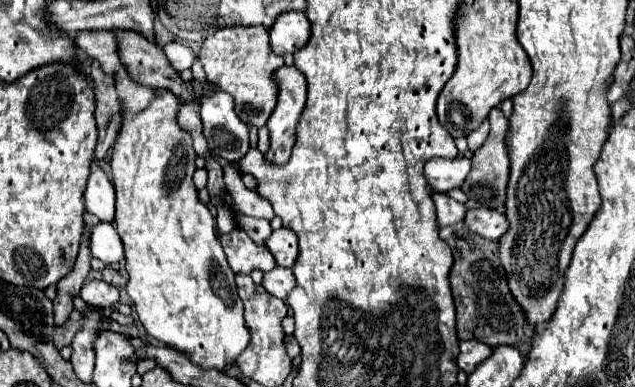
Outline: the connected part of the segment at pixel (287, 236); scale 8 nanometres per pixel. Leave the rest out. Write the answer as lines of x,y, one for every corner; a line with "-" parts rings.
287,228
273,230
273,234
265,240
265,246
273,254
277,266
291,268
295,264
295,258
297,258
297,236
291,230
287,230

